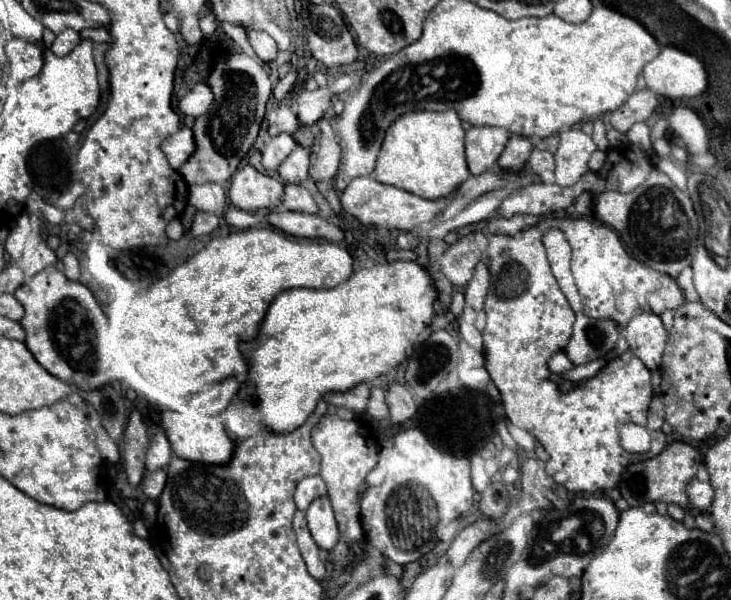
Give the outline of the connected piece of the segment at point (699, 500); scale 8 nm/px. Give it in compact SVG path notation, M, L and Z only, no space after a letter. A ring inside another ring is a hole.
M694 477L694 479L688 483L686 493L688 493L690 501L692 501L698 509L702 509L702 511L706 511L706 509L712 505L712 501L714 501L714 487L712 487L708 481L700 481L698 477Z

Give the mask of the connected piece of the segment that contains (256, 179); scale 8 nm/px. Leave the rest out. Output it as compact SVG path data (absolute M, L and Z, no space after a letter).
M244 165L228 179L228 199L244 211L276 209L282 199L282 183L252 165Z

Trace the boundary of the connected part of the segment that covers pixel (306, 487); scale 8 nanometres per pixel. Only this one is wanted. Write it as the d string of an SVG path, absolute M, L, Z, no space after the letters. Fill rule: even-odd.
M308 475L306 479L302 479L296 487L296 493L294 493L294 501L296 501L296 507L300 511L306 511L308 505L326 493L326 487L324 487L324 481L320 475Z

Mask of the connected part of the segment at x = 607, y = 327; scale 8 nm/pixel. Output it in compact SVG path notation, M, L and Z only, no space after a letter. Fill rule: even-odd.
M578 313L564 353L572 361L572 365L584 365L588 361L600 359L602 351L610 351L616 339L618 329L614 321L588 319L584 313Z

